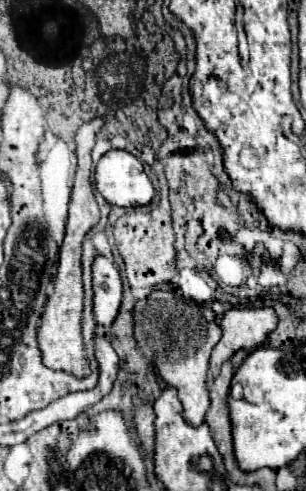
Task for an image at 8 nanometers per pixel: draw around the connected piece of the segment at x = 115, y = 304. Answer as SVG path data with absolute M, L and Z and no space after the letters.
M96 256L92 262L92 312L98 324L114 322L122 302L122 280L112 260Z

